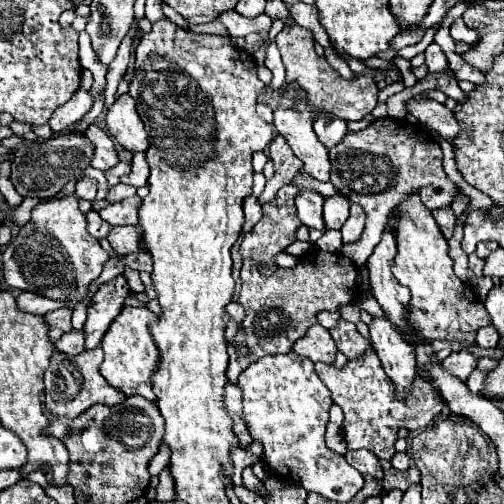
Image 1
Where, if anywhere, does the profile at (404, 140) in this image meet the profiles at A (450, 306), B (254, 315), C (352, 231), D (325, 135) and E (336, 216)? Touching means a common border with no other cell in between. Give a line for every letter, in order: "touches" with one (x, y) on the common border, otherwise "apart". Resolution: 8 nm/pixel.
A: touches (406, 198)
B: touches (349, 259)
C: touches (365, 221)
D: touches (339, 142)
E: touches (345, 197)

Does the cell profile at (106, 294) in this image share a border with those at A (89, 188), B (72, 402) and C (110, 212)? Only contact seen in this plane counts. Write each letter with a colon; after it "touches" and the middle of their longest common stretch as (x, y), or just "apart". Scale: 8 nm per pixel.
A: apart
B: touches (92, 348)
C: apart

